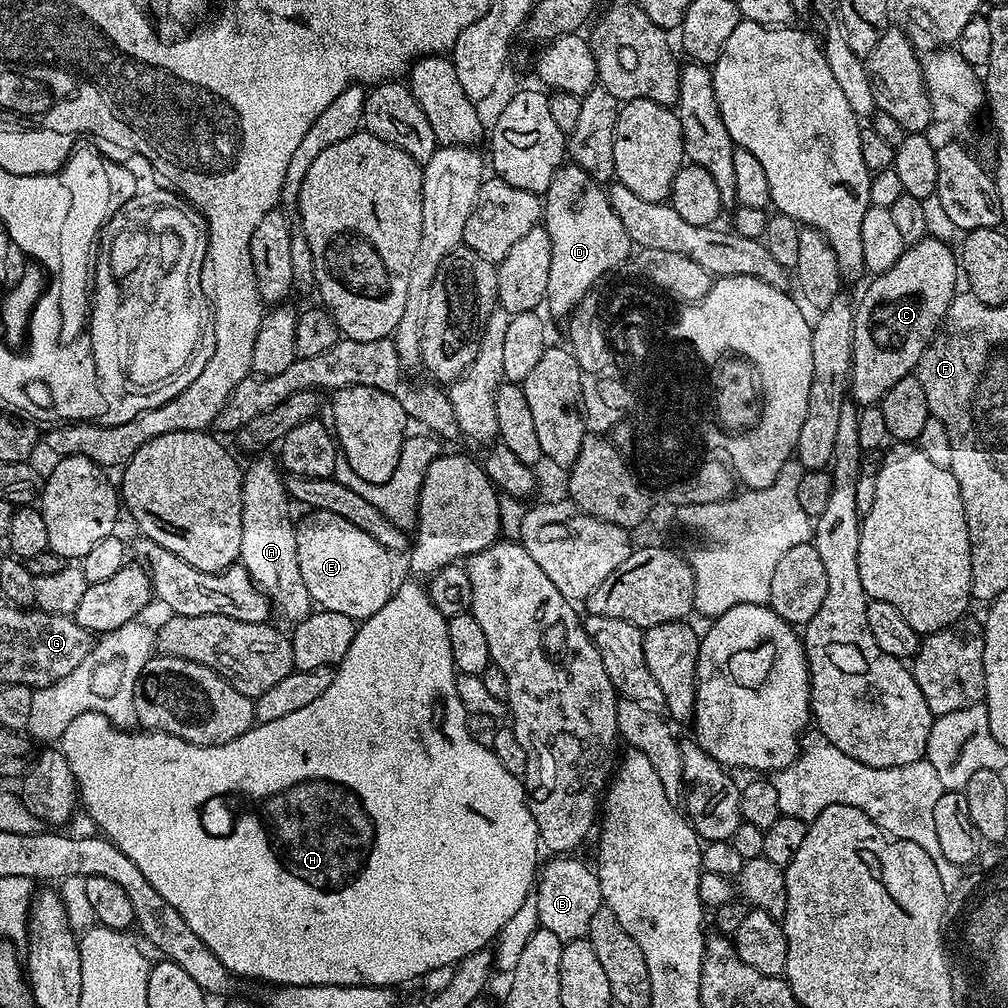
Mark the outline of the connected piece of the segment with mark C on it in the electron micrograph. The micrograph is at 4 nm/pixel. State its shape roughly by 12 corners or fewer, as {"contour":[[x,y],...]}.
{"contour":[[905,247],[855,305],[850,396],[876,406],[913,375],[958,256]]}

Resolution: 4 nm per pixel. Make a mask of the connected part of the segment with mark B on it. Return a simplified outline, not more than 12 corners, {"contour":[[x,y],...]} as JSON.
{"contour":[[552,858],[534,884],[539,927],[585,939],[602,906],[595,871]]}

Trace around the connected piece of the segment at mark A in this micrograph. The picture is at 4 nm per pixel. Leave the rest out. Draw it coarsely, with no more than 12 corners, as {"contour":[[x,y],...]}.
{"contour":[[277,461],[243,469],[239,563],[284,620],[313,611]]}

